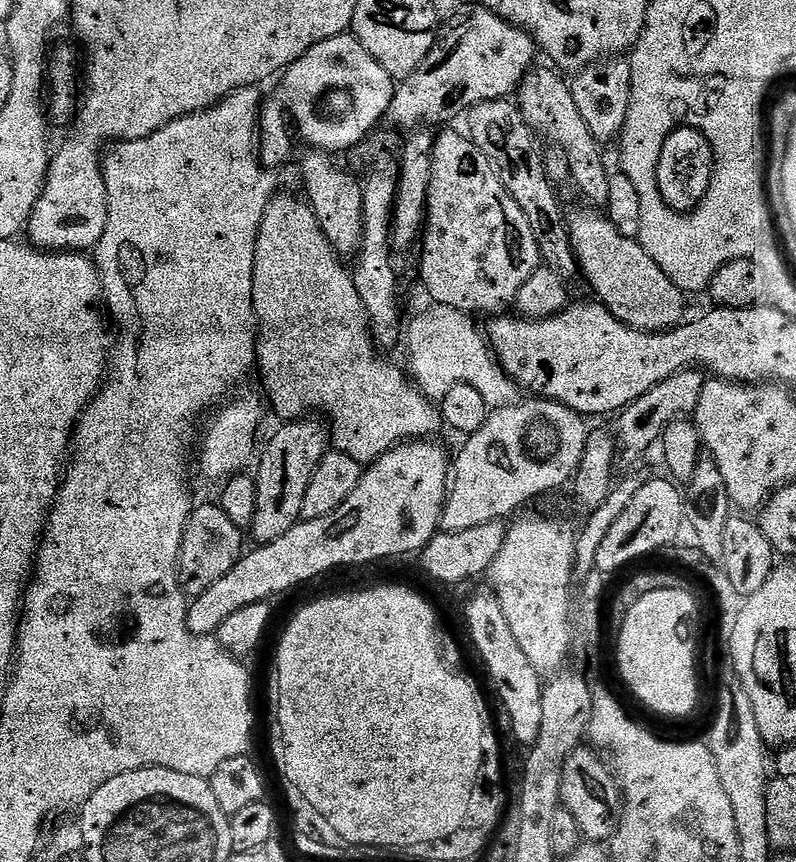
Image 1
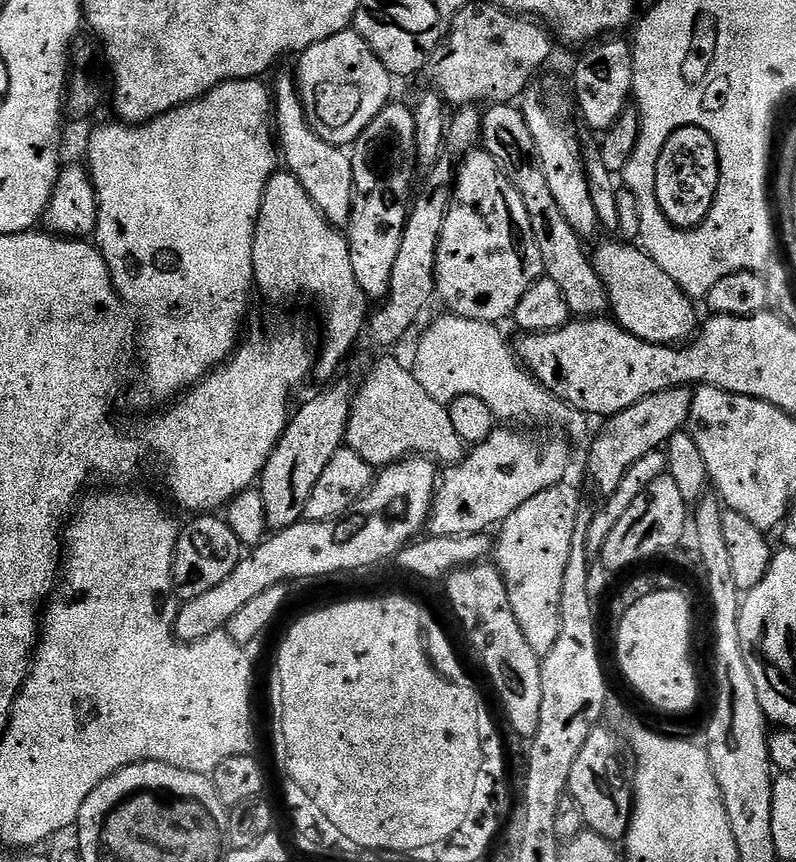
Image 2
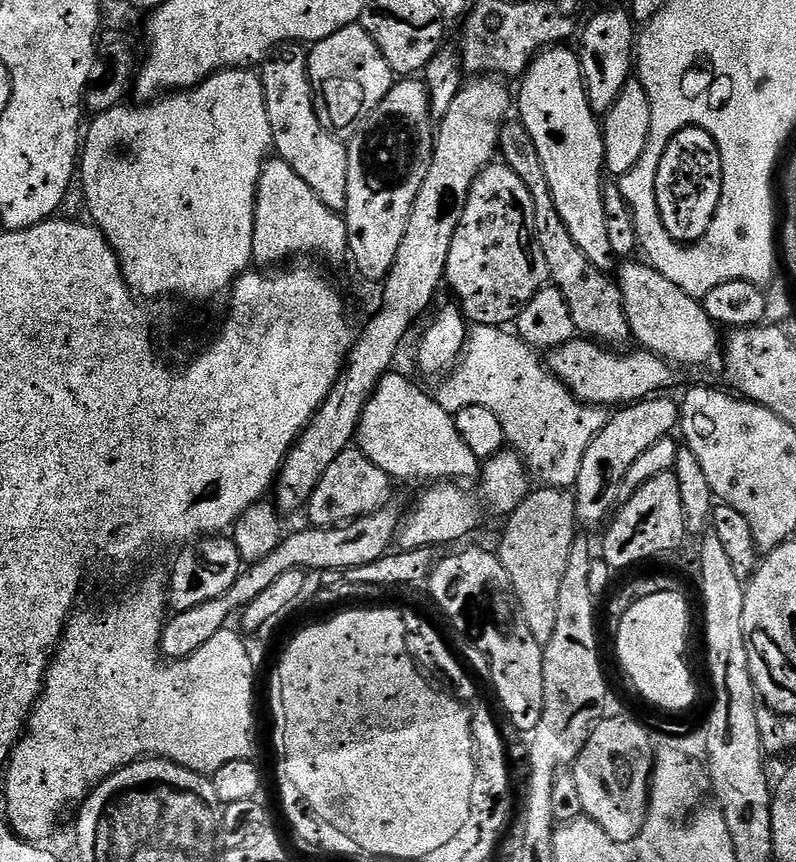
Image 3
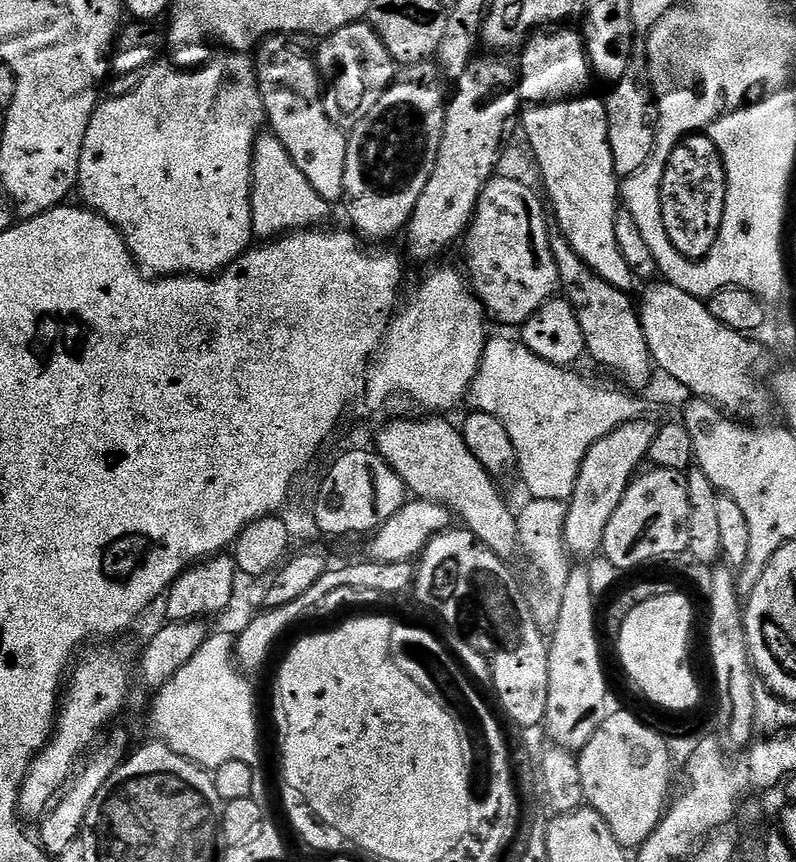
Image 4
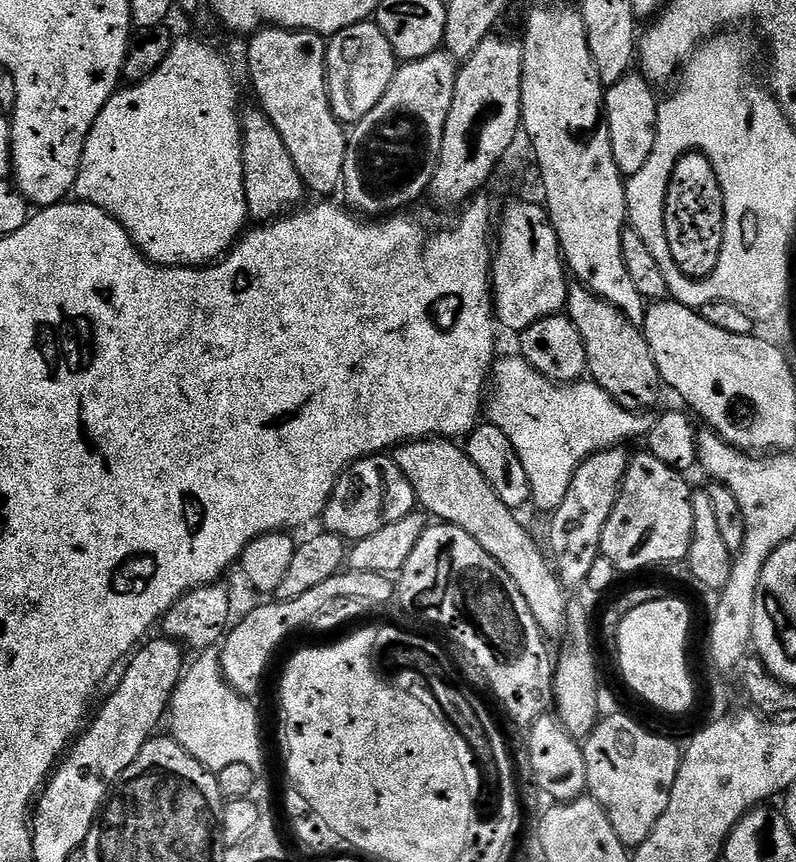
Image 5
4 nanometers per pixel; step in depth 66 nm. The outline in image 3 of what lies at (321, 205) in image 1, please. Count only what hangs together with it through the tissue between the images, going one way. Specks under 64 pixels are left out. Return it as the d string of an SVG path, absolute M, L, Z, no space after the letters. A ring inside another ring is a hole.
M293 42L291 44L285 44L279 50L273 51L269 55L268 59L263 64L259 65L258 75L262 86L264 87L264 93L266 94L266 114L270 117L270 134L272 135L272 146L275 155L279 159L286 162L286 166L290 166L294 169L294 174L298 174L298 178L302 178L302 182L306 182L306 186L310 186L310 190L314 190L314 194L318 194L318 198L324 205L329 208L331 212L343 213L344 207L346 206L346 170L348 169L348 145L342 139L339 140L339 135L333 134L326 127L323 120L320 119L318 113L316 113L316 99L312 96L312 83L308 77L308 52L305 51L299 43Z

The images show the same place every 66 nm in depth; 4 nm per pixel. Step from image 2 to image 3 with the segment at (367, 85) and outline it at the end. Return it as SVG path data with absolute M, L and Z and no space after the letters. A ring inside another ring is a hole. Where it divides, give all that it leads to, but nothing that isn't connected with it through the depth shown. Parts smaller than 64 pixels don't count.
M359 23L346 26L330 34L330 38L322 38L311 45L308 52L308 77L312 83L312 96L316 99L316 113L332 130L351 129L359 125L384 101L394 83L393 70L386 58L382 58L382 50L378 50L374 38L370 38L368 31L360 27Z

